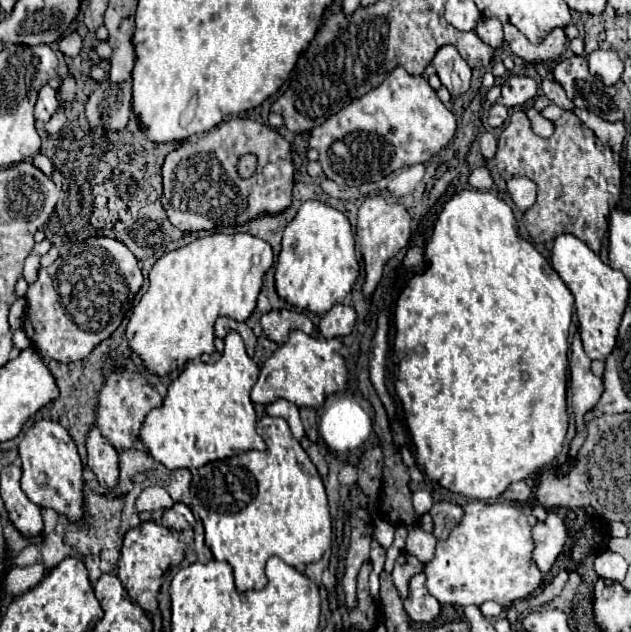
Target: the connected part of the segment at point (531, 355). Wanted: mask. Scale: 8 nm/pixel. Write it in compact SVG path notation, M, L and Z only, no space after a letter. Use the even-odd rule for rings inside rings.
M461 191L453 195L441 215L435 221L433 235L427 241L425 247L425 269L421 273L415 273L405 289L401 291L395 307L395 343L393 343L393 377L395 377L395 393L401 399L405 423L409 427L409 433L413 437L415 449L417 449L417 461L425 467L425 473L435 479L441 487L481 501L495 501L503 495L503 491L531 473L541 471L543 467L549 467L551 461L559 455L569 415L567 415L567 401L565 401L565 389L567 389L567 353L569 353L569 327L573 317L573 295L567 289L567 285L561 281L561 277L555 273L555 269L547 263L547 259L531 245L527 243L519 231L517 221L513 217L511 207L499 199L497 195L489 191ZM521 373L527 373L529 379L523 381Z

